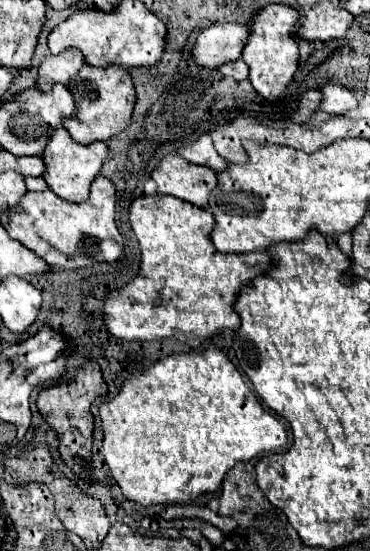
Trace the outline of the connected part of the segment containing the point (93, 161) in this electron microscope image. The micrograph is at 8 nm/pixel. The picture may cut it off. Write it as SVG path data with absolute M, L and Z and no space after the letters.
M57 127L57 131L53 131L45 151L43 151L43 161L45 161L45 173L43 179L49 183L51 191L67 201L73 203L83 203L89 197L89 185L93 183L93 179L99 175L103 161L107 159L109 147L107 143L91 143L91 145L79 145L73 139L69 139L69 133L65 131L65 127Z

